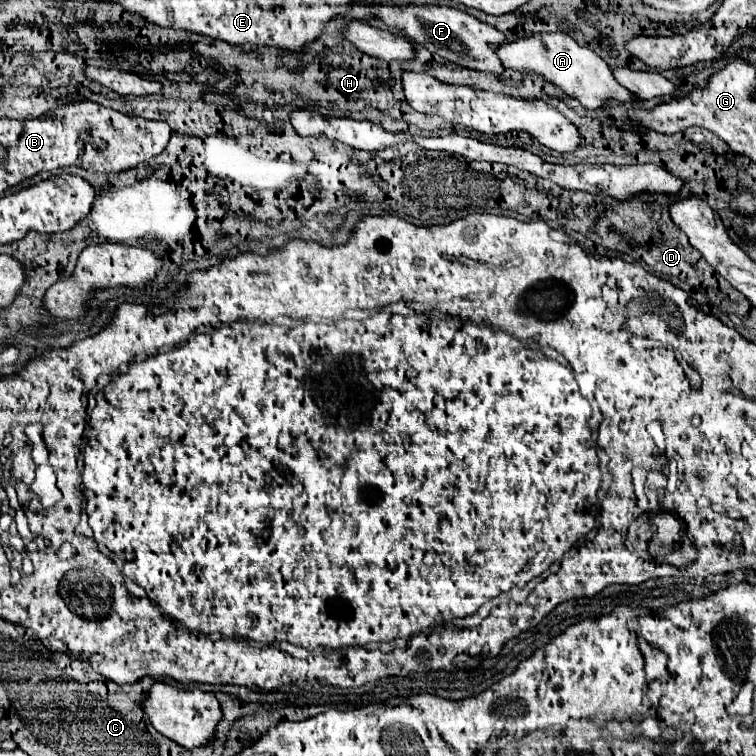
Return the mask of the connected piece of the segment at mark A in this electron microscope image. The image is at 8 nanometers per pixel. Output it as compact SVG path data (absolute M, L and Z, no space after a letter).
M556 32L556 34L536 34L530 38L520 38L516 42L502 44L496 48L502 64L506 68L518 70L522 74L536 72L546 82L554 84L560 92L564 92L570 98L576 98L586 110L600 110L610 104L610 100L616 100L618 104L626 104L630 100L638 100L630 92L626 92L624 86L618 84L614 78L610 66L606 60L602 60L596 52L592 52L586 46L576 44L568 34Z

